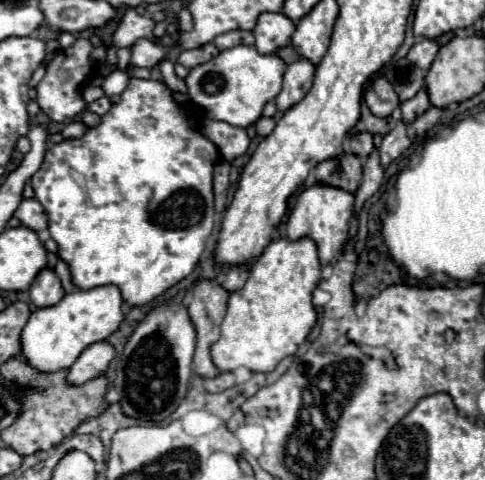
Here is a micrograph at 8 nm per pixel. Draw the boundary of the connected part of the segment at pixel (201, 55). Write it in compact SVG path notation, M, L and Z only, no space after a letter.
M208 43L208 45L202 45L198 49L190 49L190 51L182 51L180 57L178 57L178 63L184 65L186 69L192 69L196 65L202 65L210 59L214 59L218 55L218 49L214 47L214 43Z

